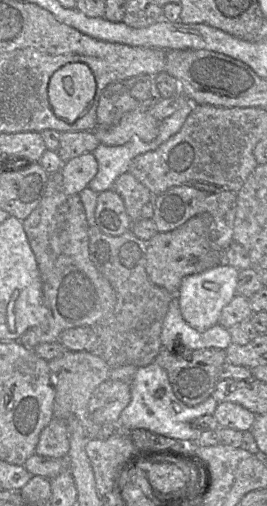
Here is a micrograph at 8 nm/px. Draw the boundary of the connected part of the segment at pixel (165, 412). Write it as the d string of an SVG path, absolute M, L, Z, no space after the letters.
M157 362L138 367L130 382L131 401L120 414L119 426L126 431L146 429L154 434L164 435L183 442L195 442L202 430L192 427L192 421L205 414L213 414L218 401L208 397L202 403L188 406L181 402L173 392L168 374Z

